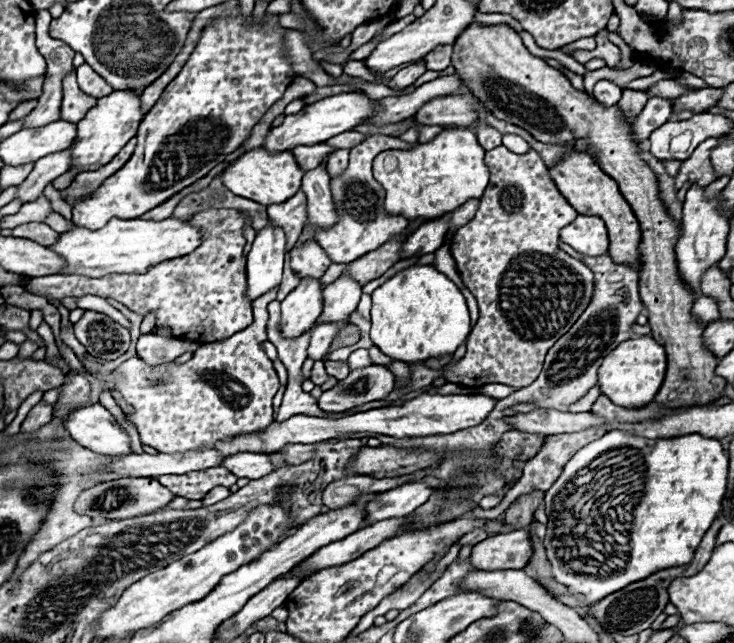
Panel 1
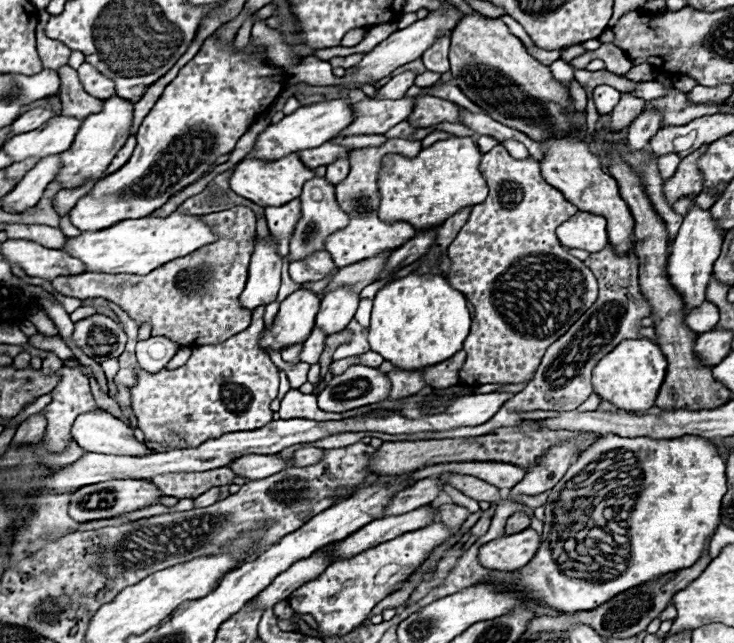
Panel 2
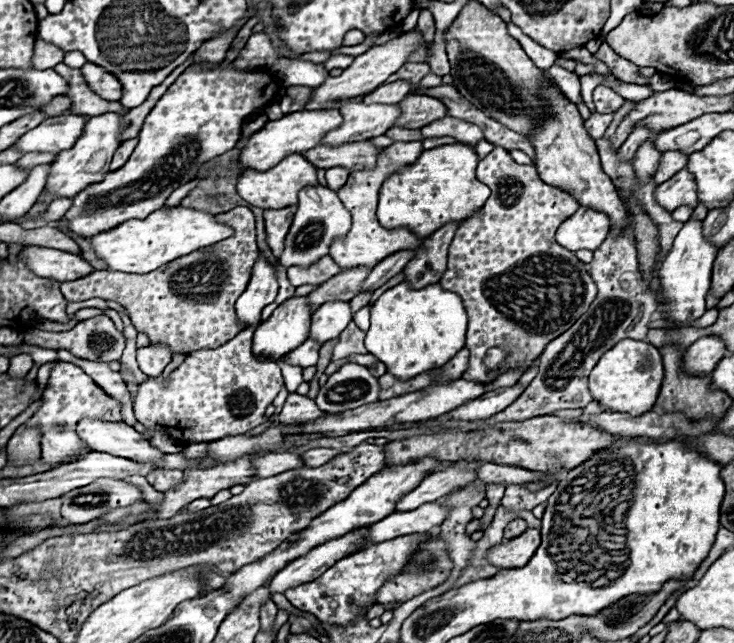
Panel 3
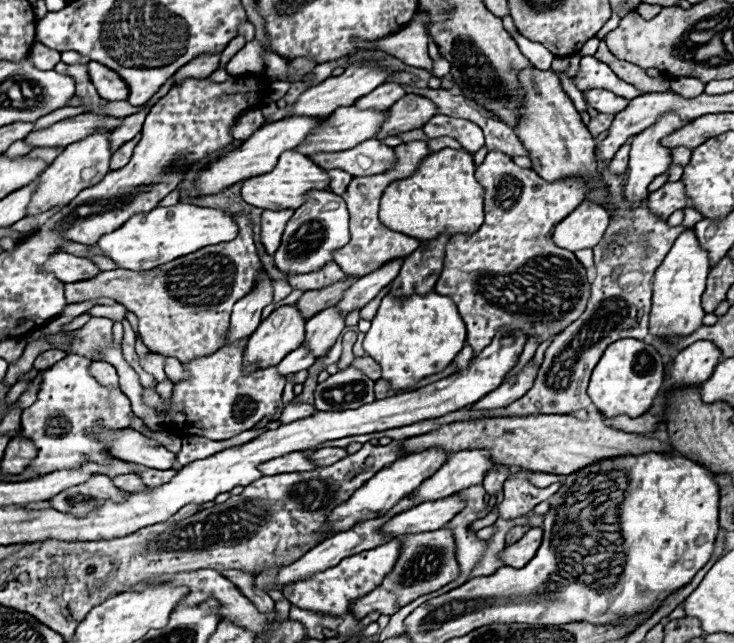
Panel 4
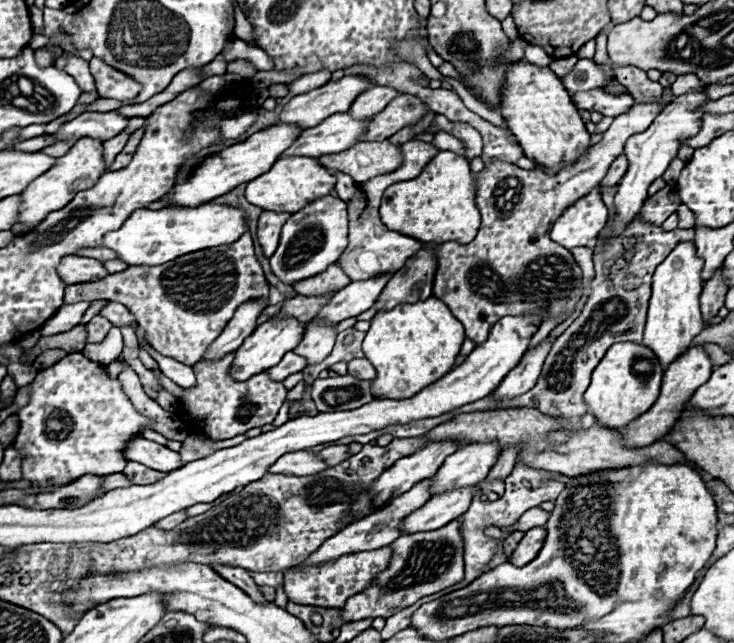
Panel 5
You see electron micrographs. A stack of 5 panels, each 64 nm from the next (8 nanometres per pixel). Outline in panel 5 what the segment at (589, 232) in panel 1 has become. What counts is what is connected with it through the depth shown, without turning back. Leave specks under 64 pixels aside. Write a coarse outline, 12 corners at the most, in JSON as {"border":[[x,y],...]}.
{"border":[[600,190],[572,204],[552,226],[556,244],[592,248],[606,226]]}

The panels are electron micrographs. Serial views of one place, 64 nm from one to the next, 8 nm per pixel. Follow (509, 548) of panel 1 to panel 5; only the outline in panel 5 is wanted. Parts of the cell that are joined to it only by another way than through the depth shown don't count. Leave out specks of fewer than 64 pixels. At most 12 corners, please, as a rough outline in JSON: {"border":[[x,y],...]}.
{"border":[[544,528],[528,530],[508,562],[528,564],[544,544]]}

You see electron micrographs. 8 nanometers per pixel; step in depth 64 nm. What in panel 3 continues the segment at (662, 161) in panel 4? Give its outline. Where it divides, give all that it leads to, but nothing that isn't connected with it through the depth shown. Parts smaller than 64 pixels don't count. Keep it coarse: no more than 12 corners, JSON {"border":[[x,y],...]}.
{"border":[[652,134],[634,156],[636,178],[644,184],[658,170]]}

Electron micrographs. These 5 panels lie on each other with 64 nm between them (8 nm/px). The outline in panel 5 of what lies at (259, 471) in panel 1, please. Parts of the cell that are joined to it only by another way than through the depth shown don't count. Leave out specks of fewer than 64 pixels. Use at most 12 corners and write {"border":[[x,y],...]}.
{"border":[[302,450],[278,458],[268,474],[310,476],[326,464]]}

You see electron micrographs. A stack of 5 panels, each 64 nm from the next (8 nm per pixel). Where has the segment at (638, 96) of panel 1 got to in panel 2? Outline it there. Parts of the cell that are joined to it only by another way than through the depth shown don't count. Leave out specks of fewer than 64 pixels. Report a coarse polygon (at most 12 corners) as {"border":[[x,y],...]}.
{"border":[[624,92],[612,110],[612,130],[622,130],[646,100]]}

